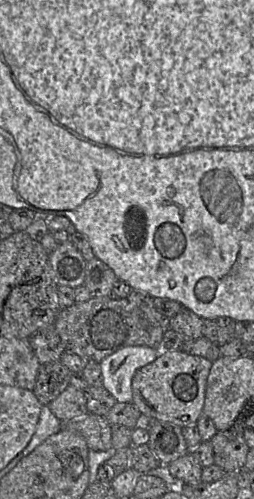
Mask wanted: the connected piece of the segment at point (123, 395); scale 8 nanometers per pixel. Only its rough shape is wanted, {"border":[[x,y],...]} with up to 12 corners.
{"border":[[127,346],[99,364],[102,386],[132,402],[132,379],[161,350]]}

